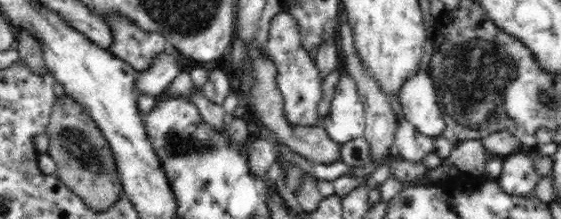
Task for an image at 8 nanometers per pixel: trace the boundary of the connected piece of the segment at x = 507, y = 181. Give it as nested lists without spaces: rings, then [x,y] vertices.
[[[527,149],[505,156],[501,174],[496,179],[497,184],[511,195],[536,197],[535,187],[541,178],[534,171],[533,160]]]

